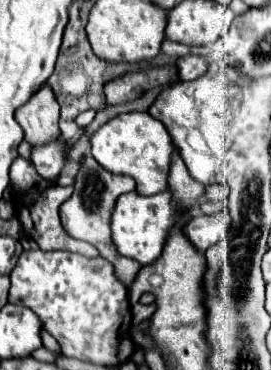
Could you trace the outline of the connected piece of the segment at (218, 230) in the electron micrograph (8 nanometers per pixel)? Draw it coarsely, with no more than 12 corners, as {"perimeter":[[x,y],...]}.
{"perimeter":[[229,212],[193,216],[187,238],[201,254],[227,234]]}

